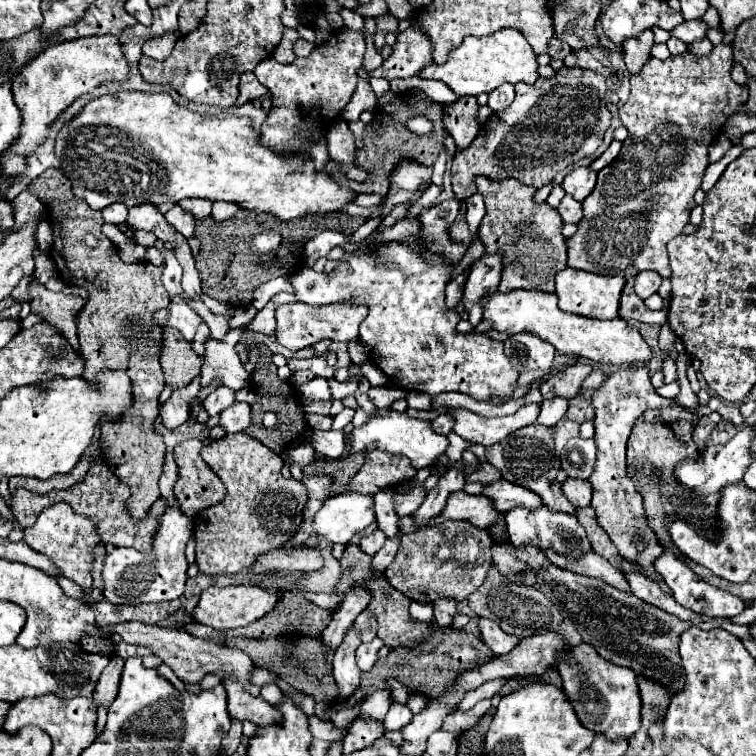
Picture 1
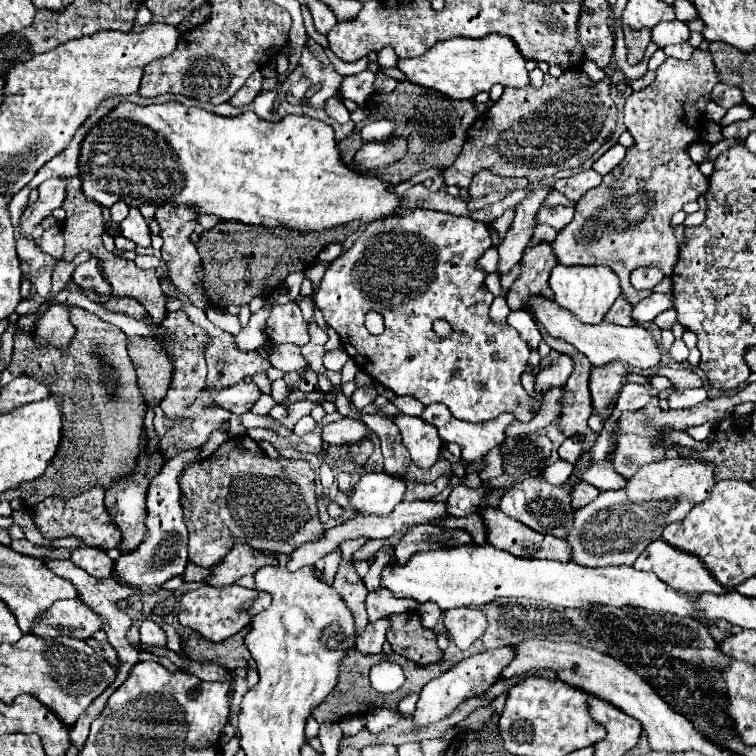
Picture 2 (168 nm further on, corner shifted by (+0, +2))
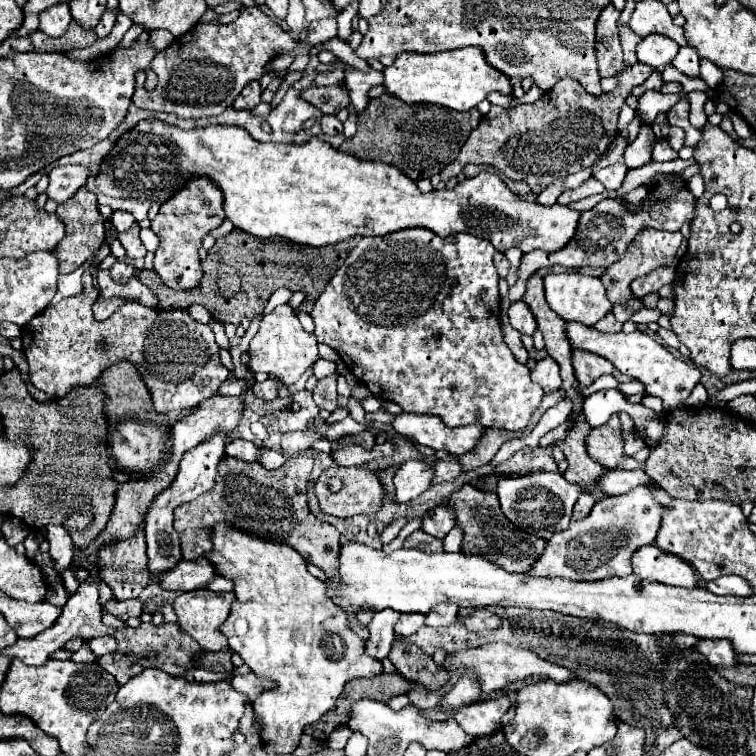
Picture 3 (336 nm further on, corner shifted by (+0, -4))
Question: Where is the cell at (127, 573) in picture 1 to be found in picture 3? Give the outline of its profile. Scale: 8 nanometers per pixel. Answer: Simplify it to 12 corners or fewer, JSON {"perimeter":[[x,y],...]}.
{"perimeter":[[225,434],[183,454],[145,516],[147,566],[161,576],[181,556],[173,510],[213,488]]}

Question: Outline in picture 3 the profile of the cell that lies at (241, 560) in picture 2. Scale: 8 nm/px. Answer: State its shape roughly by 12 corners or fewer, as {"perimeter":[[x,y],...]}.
{"perimeter":[[207,558],[159,576],[165,590],[199,590],[217,576]]}

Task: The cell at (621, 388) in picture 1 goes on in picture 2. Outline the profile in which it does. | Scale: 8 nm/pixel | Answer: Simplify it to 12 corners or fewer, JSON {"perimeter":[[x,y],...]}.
{"perimeter":[[623,364],[593,366],[589,392],[597,412],[627,384]]}

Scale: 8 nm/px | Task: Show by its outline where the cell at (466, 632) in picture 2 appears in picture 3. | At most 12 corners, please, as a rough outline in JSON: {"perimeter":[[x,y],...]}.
{"perimeter":[[439,604],[427,614],[425,624],[447,628],[457,622],[459,608]]}

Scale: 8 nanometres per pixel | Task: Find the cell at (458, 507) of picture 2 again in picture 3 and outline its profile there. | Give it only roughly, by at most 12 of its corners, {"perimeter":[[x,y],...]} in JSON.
{"perimeter":[[451,506],[433,508],[423,530],[435,538],[445,538],[455,526]]}

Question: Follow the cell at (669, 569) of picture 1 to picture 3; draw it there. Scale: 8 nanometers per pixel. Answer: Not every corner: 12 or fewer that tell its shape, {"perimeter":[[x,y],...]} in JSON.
{"perimeter":[[643,546],[633,574],[667,586],[697,588],[699,576],[683,558]]}

